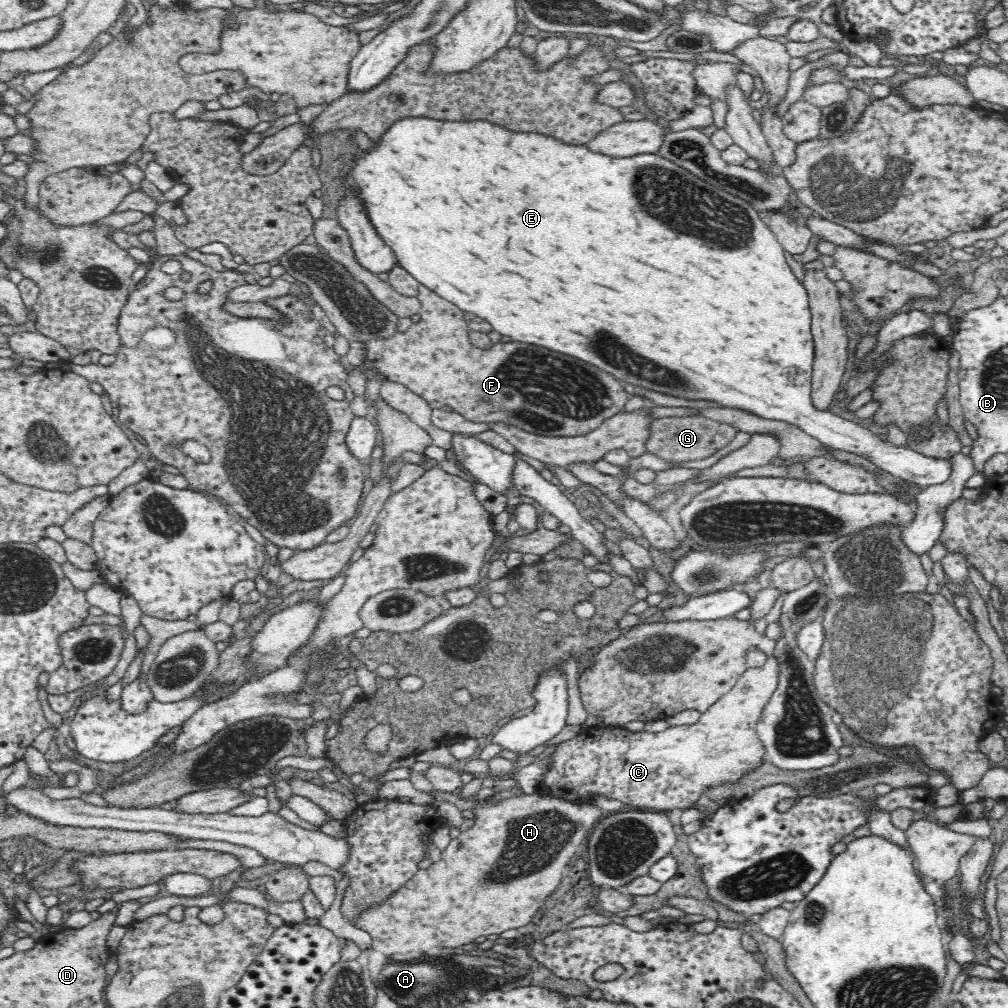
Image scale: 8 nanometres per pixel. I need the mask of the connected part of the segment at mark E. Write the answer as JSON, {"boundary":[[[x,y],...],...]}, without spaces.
{"boundary":[[[405,117],[386,128],[376,142],[372,140],[369,148],[355,155],[350,168],[341,177],[346,194],[358,193],[356,197],[360,199],[370,223],[386,246],[392,249],[398,266],[406,269],[421,285],[453,302],[460,310],[473,312],[488,321],[494,331],[509,336],[514,342],[528,342],[580,358],[637,389],[648,389],[686,400],[714,401],[727,407],[747,410],[762,418],[788,422],[805,430],[822,445],[861,455],[870,459],[882,471],[918,486],[943,486],[951,475],[952,458],[932,458],[911,450],[909,446],[893,446],[854,421],[815,408],[811,398],[814,342],[810,334],[808,295],[804,285],[788,267],[783,246],[748,202],[718,190],[716,186],[692,174],[692,171],[662,158],[658,153],[620,158],[592,152],[586,144],[564,144],[547,134],[514,132],[486,120],[440,121],[426,117]]]}

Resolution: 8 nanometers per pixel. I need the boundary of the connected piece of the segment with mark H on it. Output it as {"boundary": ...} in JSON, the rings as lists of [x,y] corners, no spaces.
{"boundary":[[[431,790],[436,802],[449,801],[462,812],[471,812],[474,819],[472,827],[450,840],[441,850],[440,860],[425,870],[420,868],[406,880],[396,892],[392,892],[382,902],[368,904],[358,912],[356,918],[348,922],[361,928],[372,937],[371,948],[390,958],[404,958],[410,955],[426,954],[431,948],[455,948],[469,945],[481,936],[500,935],[510,928],[520,928],[532,922],[532,916],[546,902],[546,898],[559,887],[563,872],[570,858],[582,850],[596,822],[605,816],[604,810],[582,802],[564,801],[548,795],[545,791],[532,794],[512,794],[500,801],[476,799],[461,800],[452,791]]]}

